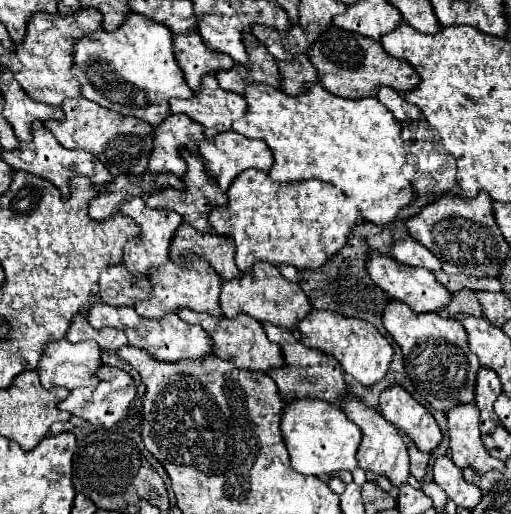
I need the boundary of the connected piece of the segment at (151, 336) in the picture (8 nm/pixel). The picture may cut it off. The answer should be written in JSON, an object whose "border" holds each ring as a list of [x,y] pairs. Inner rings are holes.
{"border":[[[98,303],[90,309],[88,321],[94,329],[114,327],[118,331],[124,331],[132,347],[148,351],[150,357],[154,357],[156,361],[178,363],[182,359],[206,359],[206,357],[214,355],[214,343],[210,341],[210,335],[202,327],[182,321],[178,315],[164,317],[162,321],[150,321],[144,317],[138,317],[138,313],[132,307],[110,307],[110,305]],[[104,309],[106,309],[106,313],[104,313]]]}

